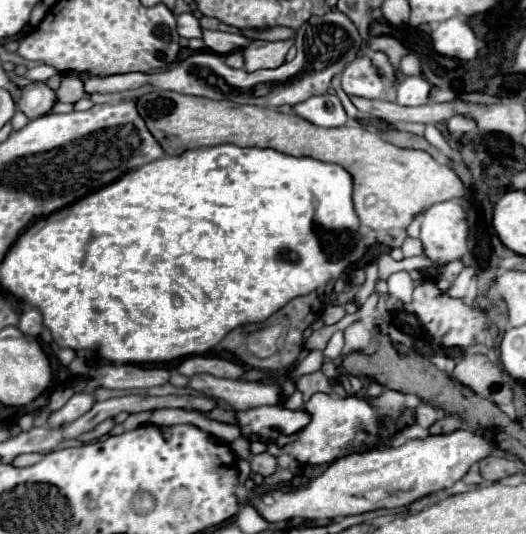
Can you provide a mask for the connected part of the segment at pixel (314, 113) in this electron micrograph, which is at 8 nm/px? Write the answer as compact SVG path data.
M322 94L322 96L312 96L306 102L298 102L292 106L294 114L300 118L314 122L316 126L332 128L332 126L344 126L348 116L336 98L336 94Z

